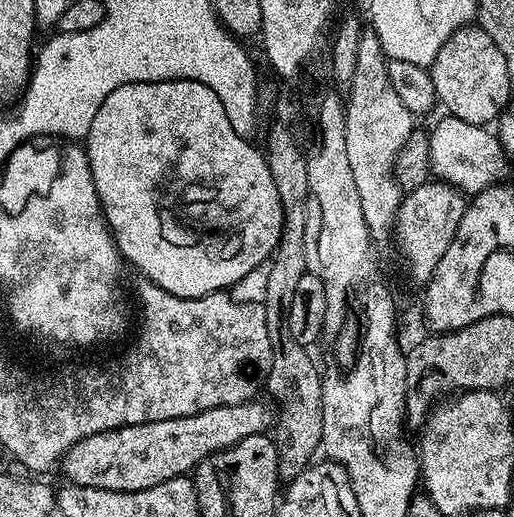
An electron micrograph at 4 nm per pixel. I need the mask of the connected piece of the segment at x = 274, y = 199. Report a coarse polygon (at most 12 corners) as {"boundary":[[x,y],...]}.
{"boundary":[[142,81],[85,138],[124,262],[174,297],[279,246],[266,156],[200,81]]}

